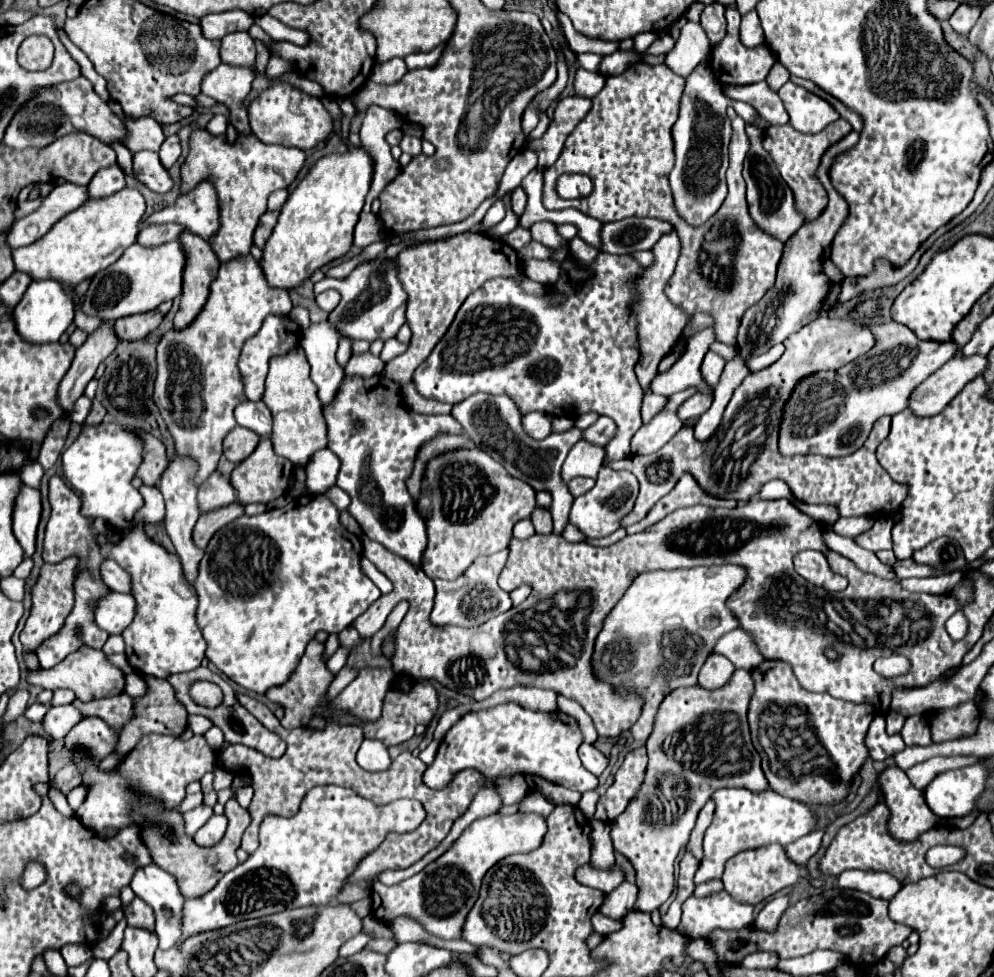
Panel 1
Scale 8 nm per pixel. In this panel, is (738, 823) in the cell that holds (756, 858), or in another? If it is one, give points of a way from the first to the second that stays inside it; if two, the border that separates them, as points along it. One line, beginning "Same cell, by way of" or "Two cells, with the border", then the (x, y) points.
Two cells, with the border (721, 879), (726, 862), (729, 859), (732, 859), (734, 856), (736, 856), (736, 854), (746, 850), (758, 849), (775, 843), (783, 845)

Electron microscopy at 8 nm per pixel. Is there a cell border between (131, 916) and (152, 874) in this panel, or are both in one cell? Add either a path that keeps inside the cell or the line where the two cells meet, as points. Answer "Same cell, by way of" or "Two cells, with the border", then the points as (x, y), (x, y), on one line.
Two cells, with the border (137, 897), (141, 898), (146, 904), (148, 904), (149, 907), (152, 907), (153, 915), (155, 916), (155, 933)

